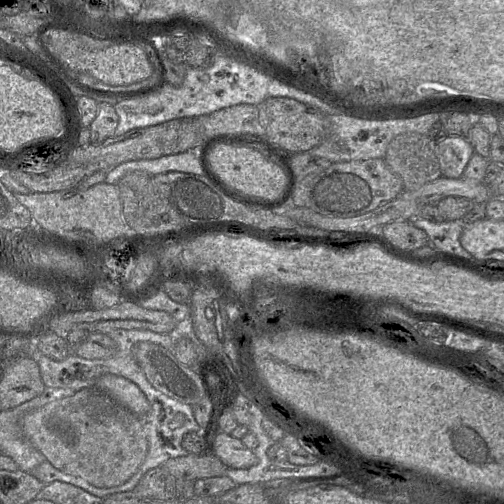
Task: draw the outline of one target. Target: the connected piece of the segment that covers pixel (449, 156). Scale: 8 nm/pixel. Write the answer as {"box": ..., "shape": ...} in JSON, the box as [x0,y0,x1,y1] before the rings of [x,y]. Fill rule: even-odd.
{"box":[436,136,474,178],"shape":[[[447,136],[436,144],[436,156],[440,163],[442,176],[461,178],[465,167],[474,154],[468,139],[461,136]]]}

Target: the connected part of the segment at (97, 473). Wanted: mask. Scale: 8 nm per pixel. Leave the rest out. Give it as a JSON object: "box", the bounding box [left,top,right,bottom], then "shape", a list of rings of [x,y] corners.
{"box":[23,387,148,488],"shape":[[[95,387],[83,388],[72,396],[29,412],[23,420],[23,432],[54,467],[100,488],[125,483],[140,468],[148,452],[148,441],[139,417]]]}

